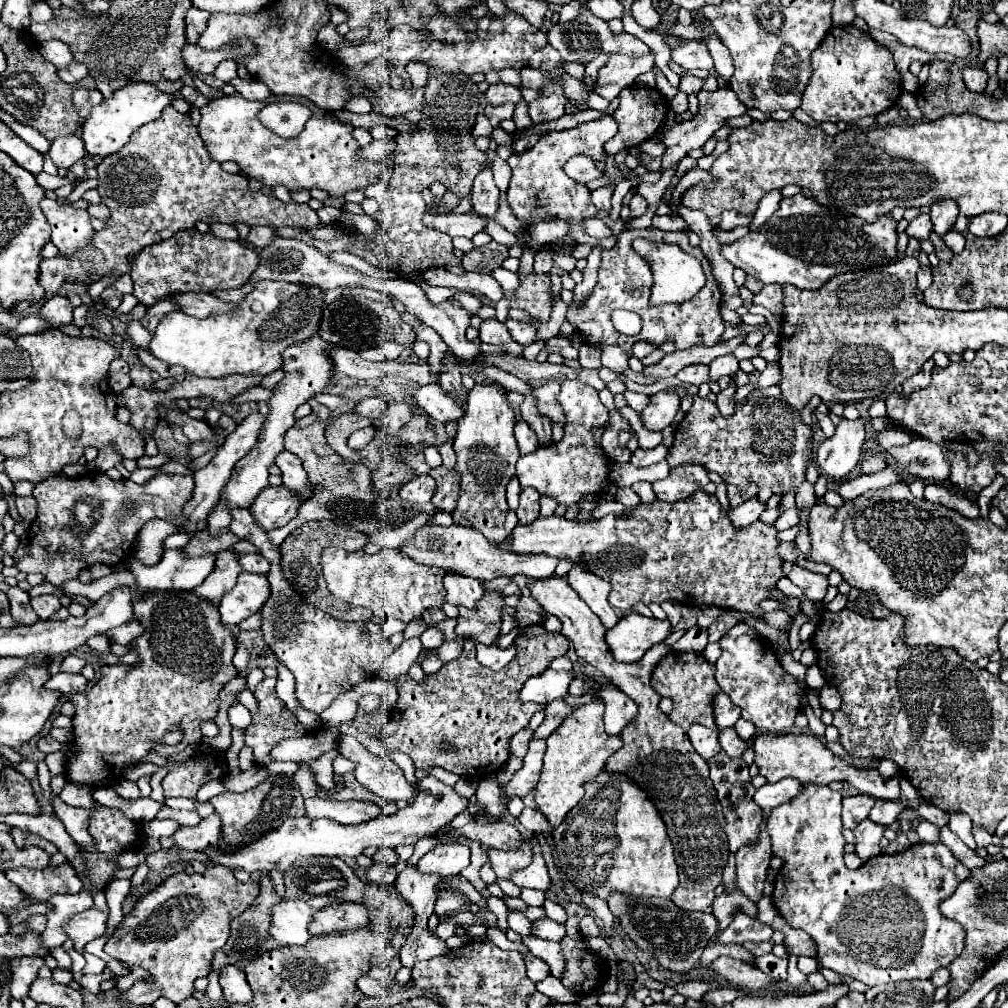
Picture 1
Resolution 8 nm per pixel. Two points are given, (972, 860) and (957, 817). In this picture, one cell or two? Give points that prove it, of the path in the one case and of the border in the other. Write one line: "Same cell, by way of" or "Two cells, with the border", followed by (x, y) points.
Two cells, with the border (948, 826), (951, 829), (952, 833), (956, 833), (956, 835), (958, 835), (958, 837), (970, 849), (972, 849), (972, 851), (976, 851)

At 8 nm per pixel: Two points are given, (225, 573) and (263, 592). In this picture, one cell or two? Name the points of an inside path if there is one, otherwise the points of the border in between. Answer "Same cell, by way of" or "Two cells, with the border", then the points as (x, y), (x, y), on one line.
Two cells, with the border (218, 604), (221, 602), (221, 599), (225, 596), (225, 593), (228, 593), (231, 589), (233, 589), (235, 583), (237, 582), (237, 577), (243, 571)

